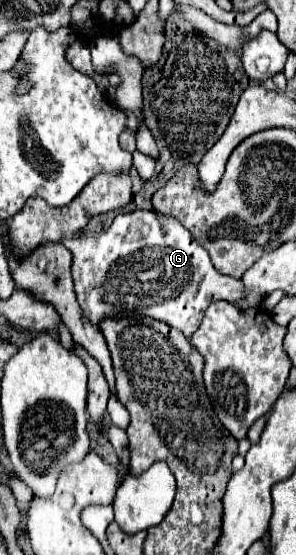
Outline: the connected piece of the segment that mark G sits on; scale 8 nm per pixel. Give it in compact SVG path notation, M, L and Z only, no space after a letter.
M126 211L118 213L104 233L78 233L74 239L66 239L64 245L72 251L72 279L76 297L86 319L98 327L98 323L106 317L116 317L116 313L138 313L148 315L158 321L168 323L174 329L180 329L186 337L190 337L202 323L204 309L216 299L238 301L246 297L246 289L242 287L242 279L234 279L230 275L222 275L212 263L210 255L204 247L200 247L190 231L186 231L178 221L166 215L158 215L156 211Z

